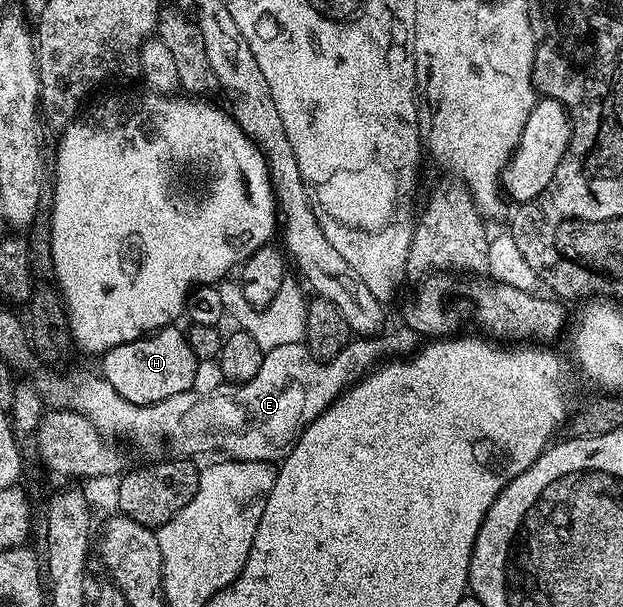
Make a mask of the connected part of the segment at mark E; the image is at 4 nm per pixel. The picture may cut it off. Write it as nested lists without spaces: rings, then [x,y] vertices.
[[[400,325],[397,331],[389,335],[377,334],[375,337],[352,337],[348,344],[333,359],[316,359],[303,342],[290,345],[278,345],[264,352],[262,369],[250,377],[245,383],[221,382],[221,387],[212,387],[209,391],[193,389],[186,393],[174,393],[174,397],[166,397],[166,401],[152,403],[149,407],[134,405],[126,401],[118,393],[114,393],[114,385],[99,374],[87,375],[84,371],[72,371],[69,375],[55,375],[52,371],[44,371],[34,381],[34,387],[40,398],[52,409],[76,411],[93,423],[100,434],[115,437],[117,440],[128,438],[140,447],[169,447],[176,457],[197,457],[203,451],[212,451],[217,447],[229,460],[242,462],[268,462],[275,464],[283,461],[296,444],[307,427],[322,414],[340,394],[353,387],[363,379],[373,367],[389,357],[408,357],[417,350],[418,336],[414,329]]]

